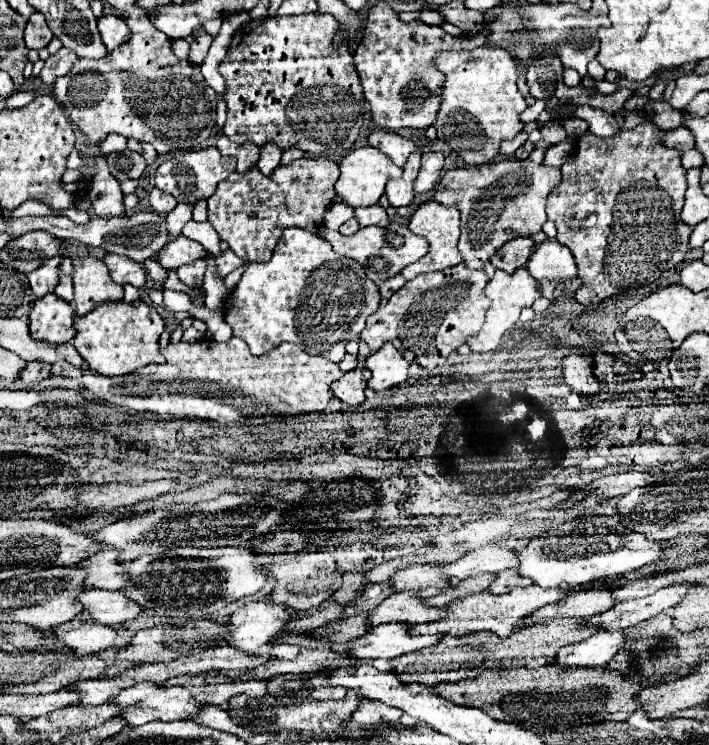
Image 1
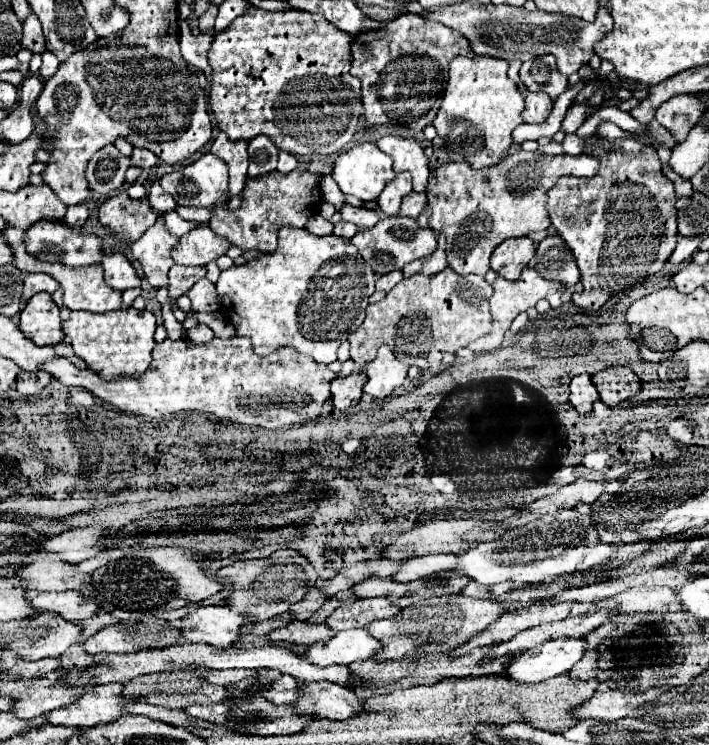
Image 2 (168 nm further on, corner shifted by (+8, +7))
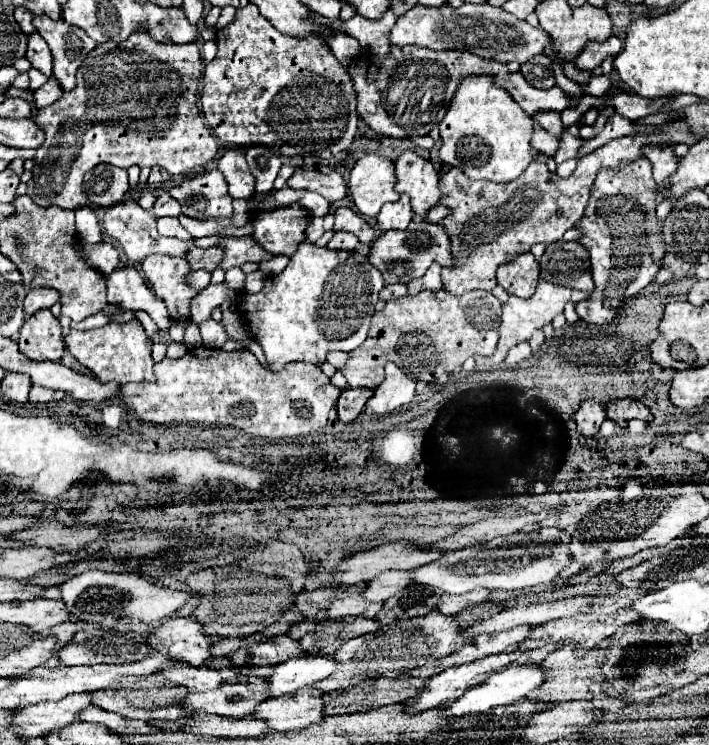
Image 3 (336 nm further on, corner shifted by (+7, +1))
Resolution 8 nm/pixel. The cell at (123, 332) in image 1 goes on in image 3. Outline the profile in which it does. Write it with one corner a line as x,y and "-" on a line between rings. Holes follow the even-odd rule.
108,323
104,327
92,329
92,331
78,331
70,329
70,333
64,337
66,349
72,357
76,357
86,369
90,369
100,383
116,381
120,385
130,381
154,381
154,361
152,361
152,341
144,333
142,325
136,323

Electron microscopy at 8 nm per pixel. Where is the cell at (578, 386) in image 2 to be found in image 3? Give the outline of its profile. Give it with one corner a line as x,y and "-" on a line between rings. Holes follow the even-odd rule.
584,401
574,415
574,421
578,425
576,431
582,437
594,437
604,419
606,419
606,411
602,409
602,405
598,405
596,401

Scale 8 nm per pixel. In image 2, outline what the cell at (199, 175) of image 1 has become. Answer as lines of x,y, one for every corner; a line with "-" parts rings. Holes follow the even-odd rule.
203,153
195,163
163,175
159,185
173,195
177,205
211,207
229,191
227,163
213,153

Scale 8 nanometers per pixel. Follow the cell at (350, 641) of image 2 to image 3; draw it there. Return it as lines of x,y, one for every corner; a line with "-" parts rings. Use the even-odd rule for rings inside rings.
300,655
294,659
288,659
274,667
272,675
266,679
268,689
266,697
276,699
282,695
296,693
302,687
314,685
316,681
322,681
330,677
336,669
336,661
332,657
314,657
314,655

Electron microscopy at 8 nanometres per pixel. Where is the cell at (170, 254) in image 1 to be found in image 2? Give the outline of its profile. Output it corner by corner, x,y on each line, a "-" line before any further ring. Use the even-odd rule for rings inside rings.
197,227
179,239
171,257
179,265
207,265
223,255
229,245
227,239
215,235
209,227

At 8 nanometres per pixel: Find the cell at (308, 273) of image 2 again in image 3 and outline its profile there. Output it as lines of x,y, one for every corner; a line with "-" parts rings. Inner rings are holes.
304,241
280,275
266,277
260,293
238,293
226,283
208,285
192,299
192,321
196,325
208,321
224,299
234,299
238,311
248,321
252,337
264,349
272,371
280,371
286,363
294,361
322,365
328,351
352,351
364,343
382,287
382,273
376,271
366,255
330,251

